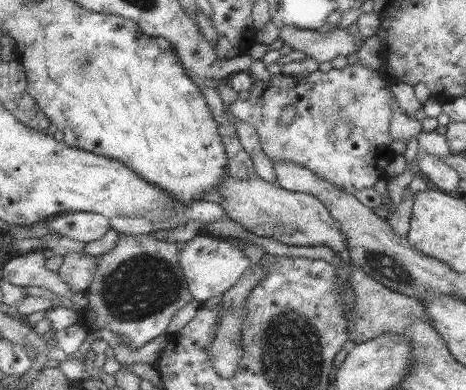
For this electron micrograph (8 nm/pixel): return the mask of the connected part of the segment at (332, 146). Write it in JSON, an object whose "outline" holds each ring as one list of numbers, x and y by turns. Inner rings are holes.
{"outline":[[360,63,347,65,342,70,328,70,320,72,316,70,307,76,286,76,282,73,272,75,268,82,258,81,249,90,250,95,245,105,232,108,243,122,248,122,260,135,261,150,272,160,289,160,299,164,302,168,310,169,322,180,333,184,341,192,361,201,368,209,374,210,374,206,380,204,380,195,372,188,378,180,386,180,384,168,395,156,390,149,390,135,388,135,388,122,392,118,390,100,393,98,391,90,386,88,384,80,378,76,376,70,362,66],[262,100,262,106,254,107],[284,106,293,106,296,109,293,121,286,127,277,123,280,111]]}

